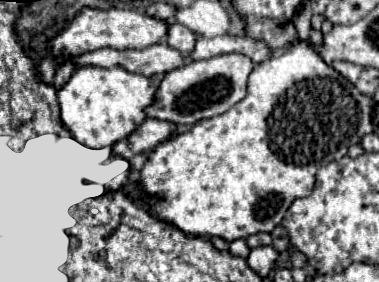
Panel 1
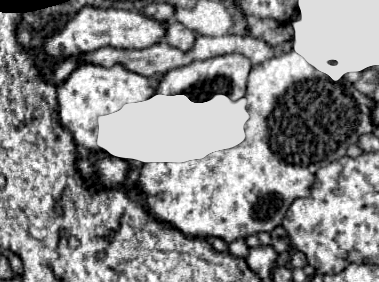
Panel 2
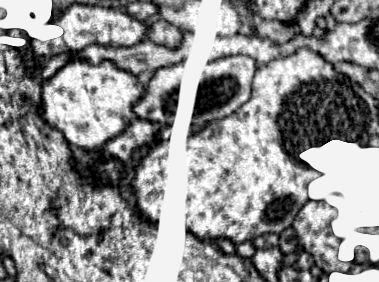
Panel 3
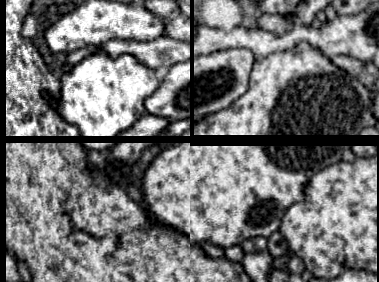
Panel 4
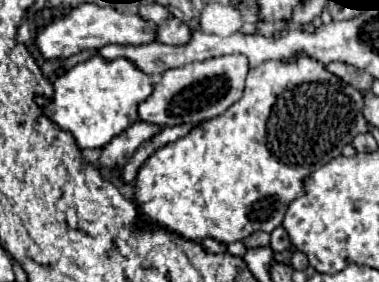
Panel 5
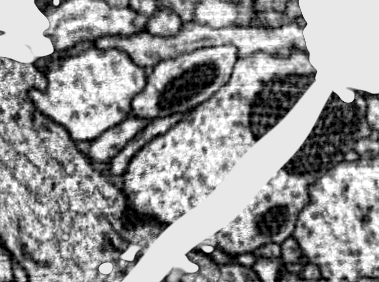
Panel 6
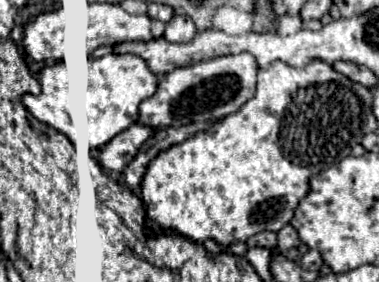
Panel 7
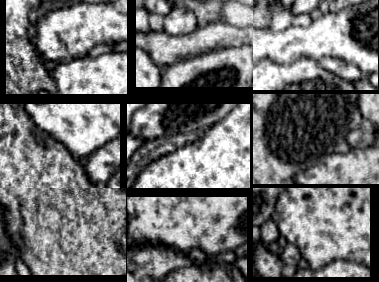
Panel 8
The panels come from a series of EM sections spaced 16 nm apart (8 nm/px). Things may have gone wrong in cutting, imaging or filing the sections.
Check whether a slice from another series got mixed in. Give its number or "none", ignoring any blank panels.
none

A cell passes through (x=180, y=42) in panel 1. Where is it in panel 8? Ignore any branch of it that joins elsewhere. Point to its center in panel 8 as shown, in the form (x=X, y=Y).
(x=180, y=21)

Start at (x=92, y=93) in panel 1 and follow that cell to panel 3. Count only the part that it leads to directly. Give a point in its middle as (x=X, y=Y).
(x=85, y=102)

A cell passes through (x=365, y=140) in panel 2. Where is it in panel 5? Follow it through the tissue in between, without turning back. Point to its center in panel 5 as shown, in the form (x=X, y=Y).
(x=366, y=143)

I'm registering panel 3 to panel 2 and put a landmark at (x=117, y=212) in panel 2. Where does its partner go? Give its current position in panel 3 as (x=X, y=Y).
(x=109, y=211)

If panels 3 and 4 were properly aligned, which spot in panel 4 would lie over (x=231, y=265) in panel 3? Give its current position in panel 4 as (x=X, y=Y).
(x=220, y=269)

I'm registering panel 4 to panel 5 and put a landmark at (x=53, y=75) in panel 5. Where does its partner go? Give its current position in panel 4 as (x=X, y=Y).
(x=59, y=69)

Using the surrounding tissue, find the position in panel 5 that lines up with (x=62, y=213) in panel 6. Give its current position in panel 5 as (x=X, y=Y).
(x=69, y=220)

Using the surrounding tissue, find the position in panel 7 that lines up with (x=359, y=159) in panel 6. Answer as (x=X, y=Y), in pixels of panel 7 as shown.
(x=368, y=154)

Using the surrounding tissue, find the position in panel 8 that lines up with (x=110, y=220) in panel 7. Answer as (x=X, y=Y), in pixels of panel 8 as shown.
(x=98, y=214)

